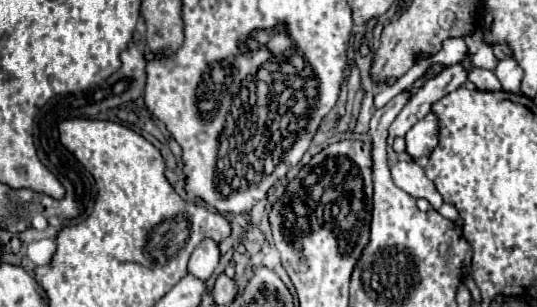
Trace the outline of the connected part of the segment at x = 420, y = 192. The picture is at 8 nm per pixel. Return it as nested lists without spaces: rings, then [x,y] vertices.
[[[398,161],[392,167],[392,179],[396,187],[410,193],[412,197],[428,199],[434,209],[442,207],[442,195],[438,193],[434,183],[424,175],[424,169],[416,161]]]

